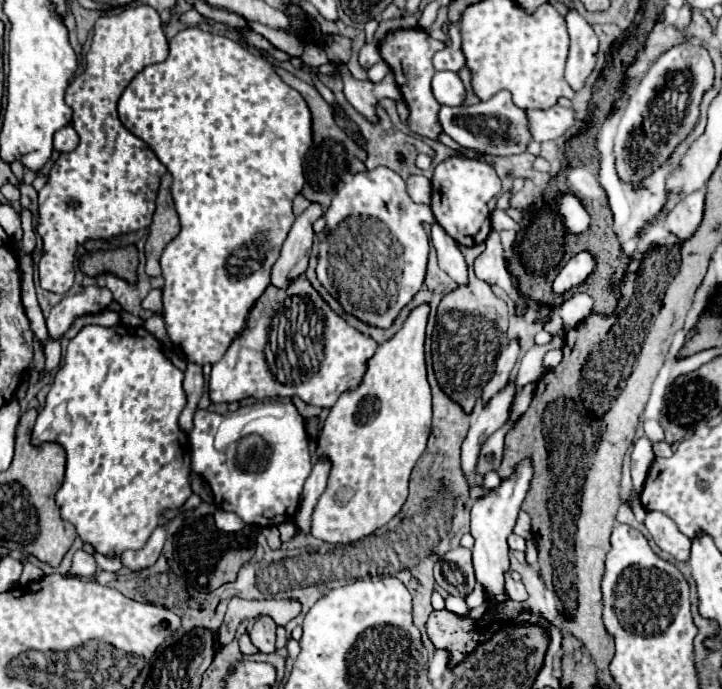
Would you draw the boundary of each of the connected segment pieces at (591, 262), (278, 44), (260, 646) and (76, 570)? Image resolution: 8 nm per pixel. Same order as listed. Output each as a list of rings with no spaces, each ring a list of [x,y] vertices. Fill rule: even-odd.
[[[579,252],[557,274],[557,278],[553,282],[553,292],[563,296],[571,288],[583,284],[593,274],[595,266],[597,266],[597,260],[595,260],[595,256],[591,252]]]
[[[249,22],[249,24],[251,24],[251,30],[263,34],[275,48],[279,48],[279,50],[291,54],[291,56],[299,56],[301,58],[301,54],[303,54],[303,42],[297,36],[287,34],[285,30],[269,28],[269,26],[259,24],[259,22]]]
[[[261,616],[255,620],[249,636],[251,636],[253,646],[259,652],[265,652],[265,654],[275,652],[275,628],[277,624],[269,616]]]
[[[83,548],[75,552],[73,556],[73,566],[71,566],[71,574],[73,576],[89,576],[89,574],[95,574],[97,572],[97,562],[95,562],[95,556],[85,552]]]

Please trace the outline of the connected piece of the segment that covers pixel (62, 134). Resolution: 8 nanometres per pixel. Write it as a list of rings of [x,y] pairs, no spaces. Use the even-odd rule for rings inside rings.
[[[71,124],[63,126],[55,134],[55,150],[59,150],[59,152],[71,152],[71,150],[75,150],[77,144],[79,144],[79,136]]]

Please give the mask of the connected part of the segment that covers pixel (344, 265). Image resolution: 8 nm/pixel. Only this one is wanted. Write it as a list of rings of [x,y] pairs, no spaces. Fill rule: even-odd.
[[[375,168],[371,172],[355,174],[347,184],[343,184],[331,206],[325,212],[327,226],[319,234],[319,262],[317,262],[317,278],[319,282],[337,298],[347,314],[363,320],[375,328],[391,328],[399,312],[413,300],[413,296],[421,290],[425,272],[427,272],[427,254],[429,254],[429,238],[423,228],[423,210],[425,204],[415,204],[407,190],[405,180],[389,168]]]

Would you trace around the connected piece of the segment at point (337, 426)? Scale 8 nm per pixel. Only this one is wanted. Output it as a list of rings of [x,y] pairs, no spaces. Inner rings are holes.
[[[425,304],[409,314],[405,326],[389,342],[377,348],[359,388],[341,394],[335,406],[329,410],[329,416],[325,418],[323,430],[317,438],[317,456],[329,458],[331,472],[327,490],[315,506],[311,524],[311,534],[323,542],[351,544],[373,534],[377,528],[385,526],[407,500],[409,474],[423,454],[431,432],[431,388],[427,382],[423,350],[427,314],[429,306]]]

